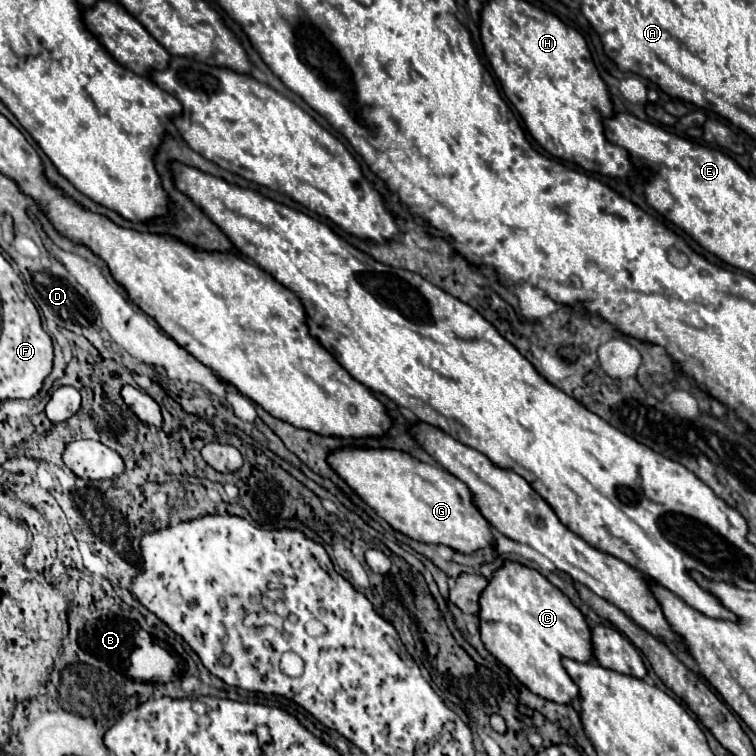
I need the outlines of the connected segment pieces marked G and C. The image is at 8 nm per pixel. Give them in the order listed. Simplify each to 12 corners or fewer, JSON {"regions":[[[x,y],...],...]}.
{"regions":[[[406,451],[326,461],[410,539],[464,553],[496,541],[468,487]],[[504,561],[478,605],[484,647],[532,693],[570,703],[560,659],[590,627],[532,567]]]}

